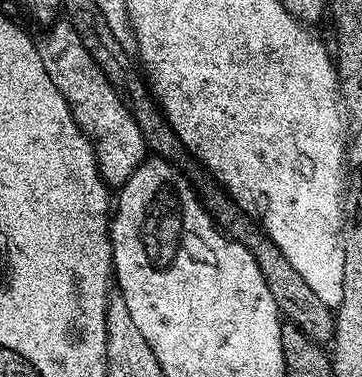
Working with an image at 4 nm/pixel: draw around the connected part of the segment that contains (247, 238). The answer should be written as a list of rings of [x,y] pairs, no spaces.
[[[210,177],[206,178],[197,180],[196,183],[196,190],[202,203],[215,224],[223,232],[228,233],[231,240],[243,243],[253,253],[255,261],[260,265],[260,273],[264,273],[264,281],[268,281],[268,293],[272,293],[279,312],[314,342],[329,344],[334,337],[335,312],[328,305],[324,305],[324,301],[320,301],[316,293],[312,293],[312,288],[304,282],[304,277],[300,277],[300,273],[296,273],[296,269],[292,269],[292,265],[286,260],[284,253],[273,239],[259,230],[255,220],[247,215],[235,200],[231,199],[229,190],[223,187],[221,182]]]

